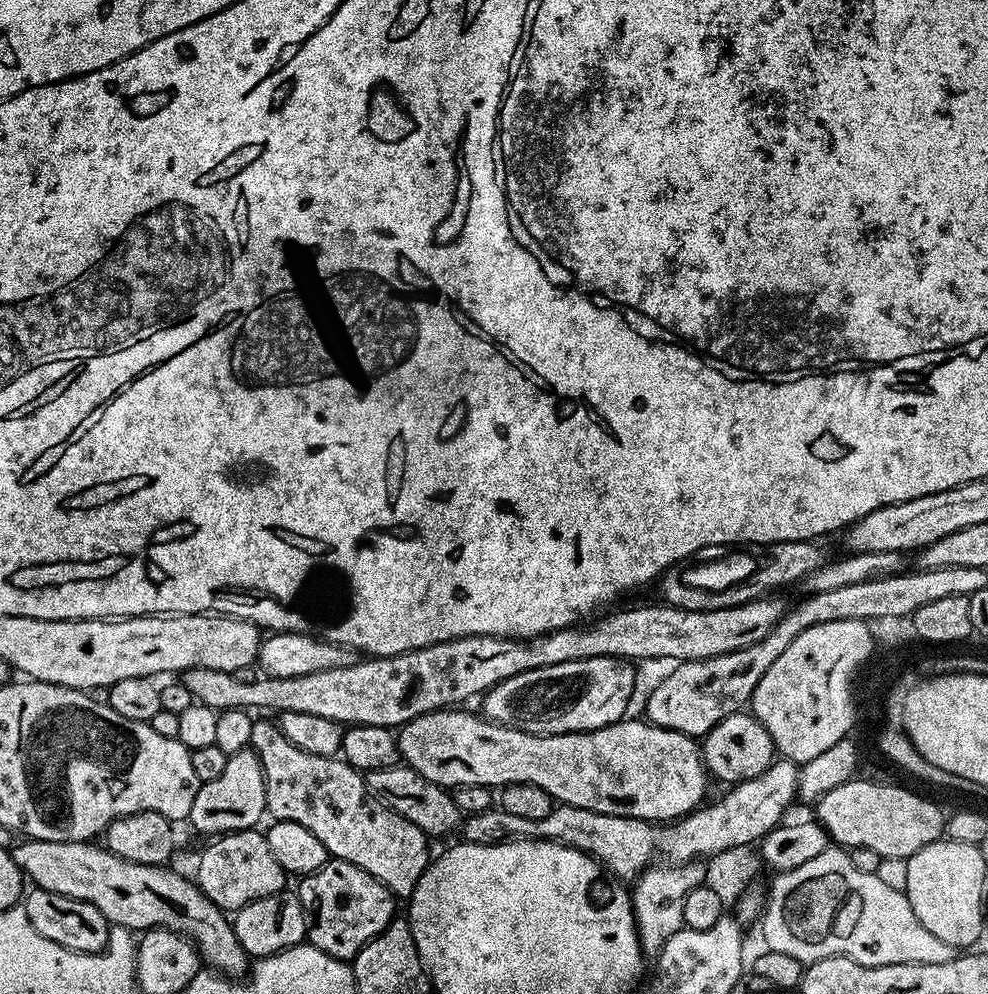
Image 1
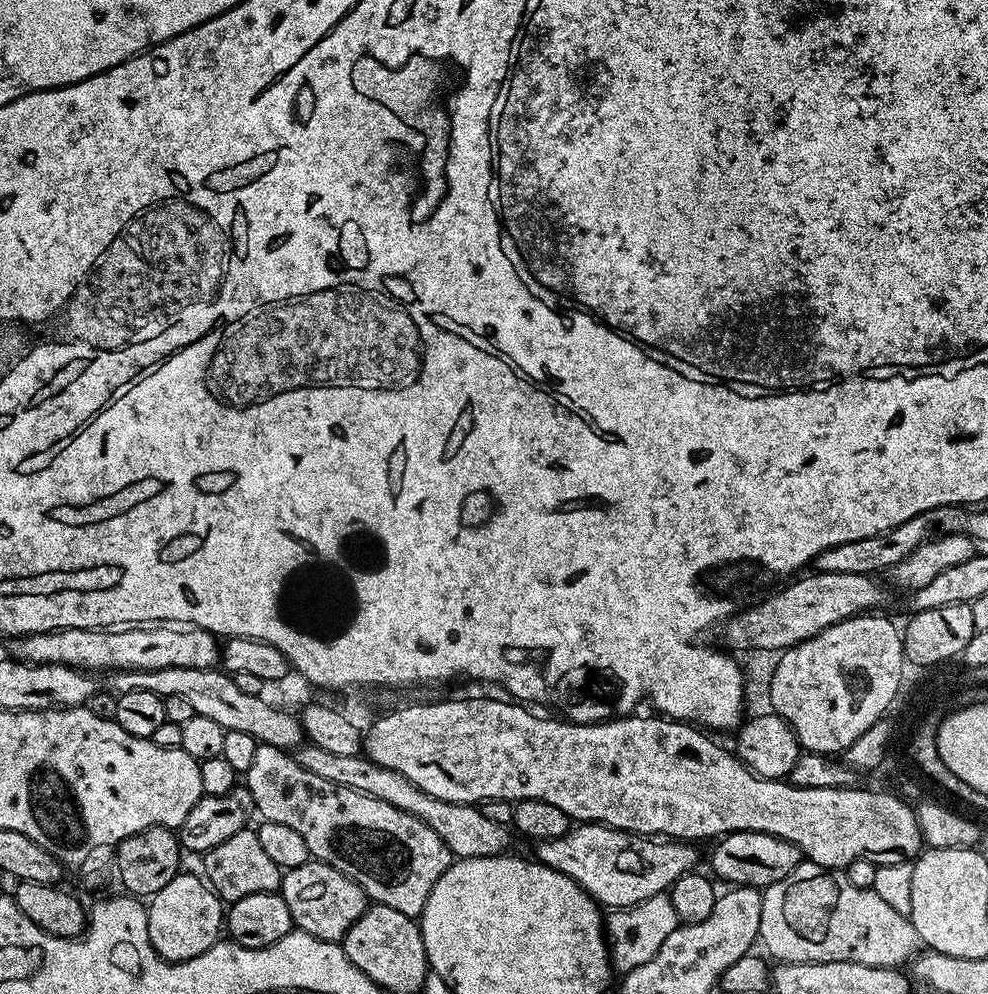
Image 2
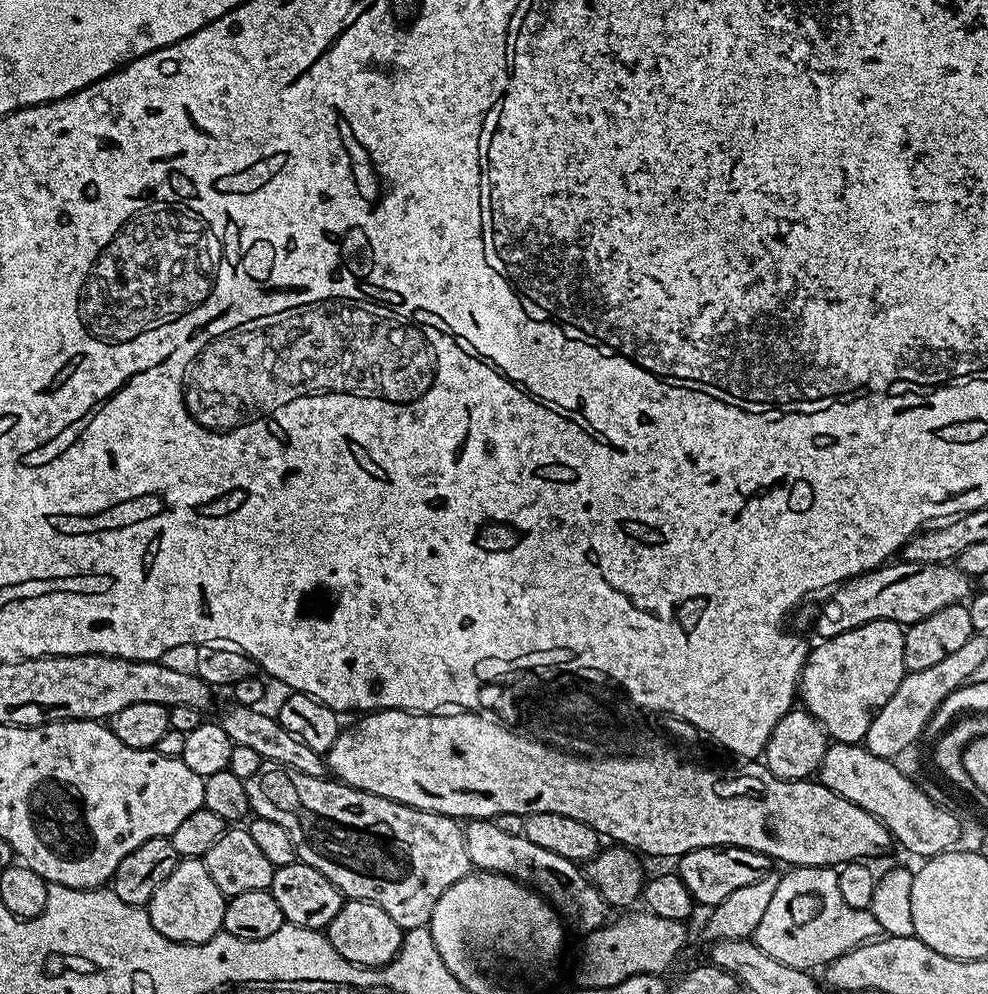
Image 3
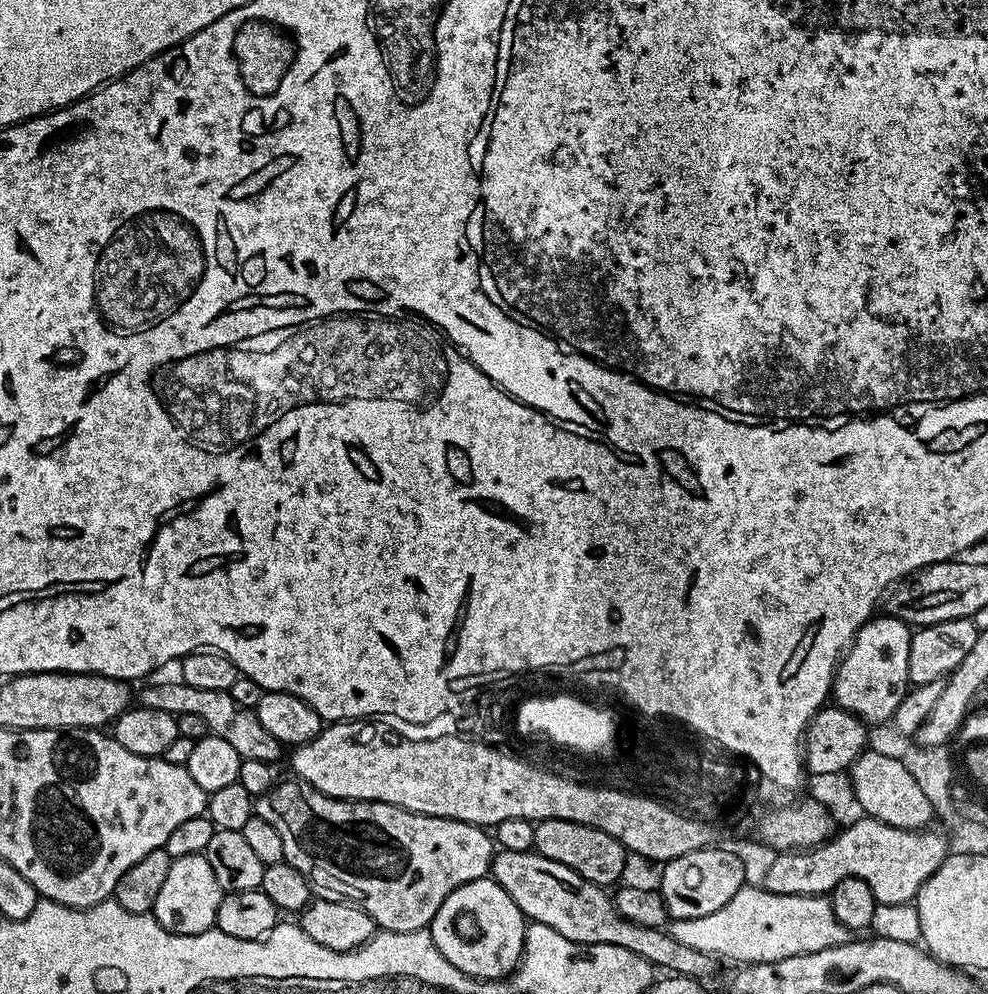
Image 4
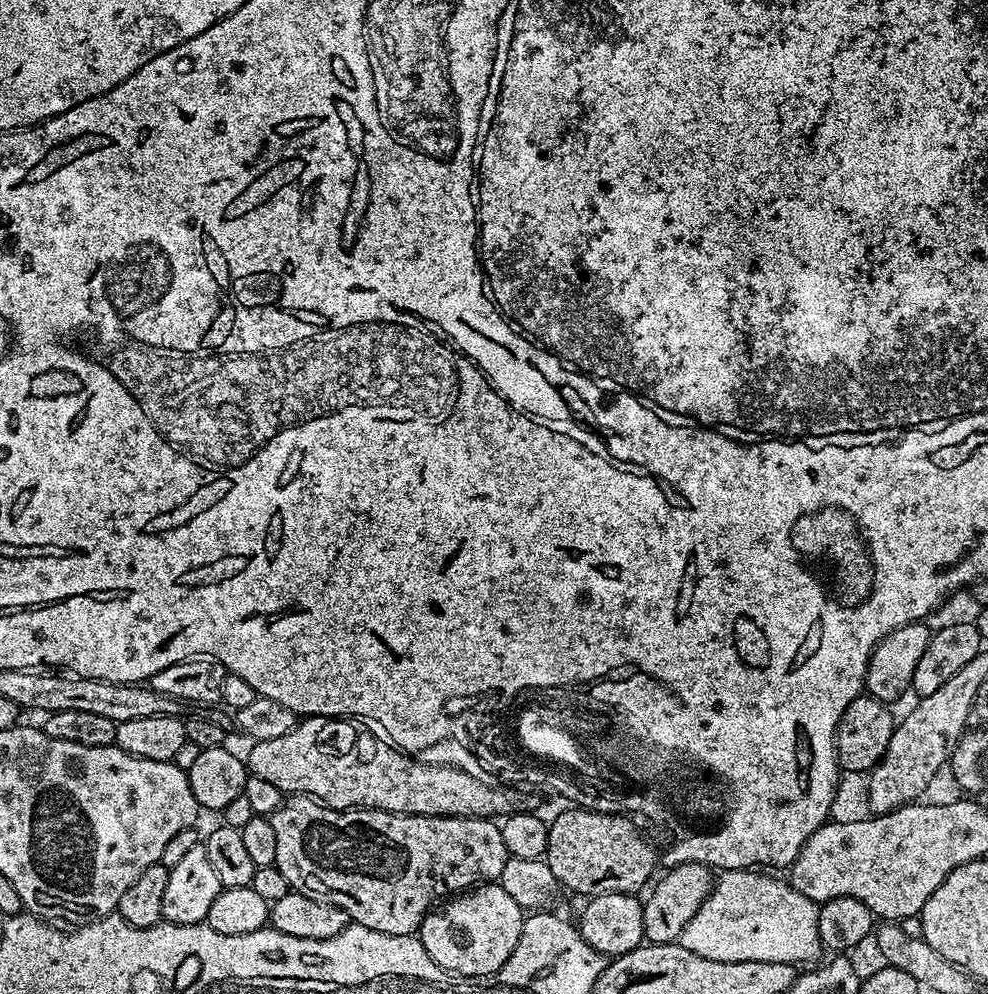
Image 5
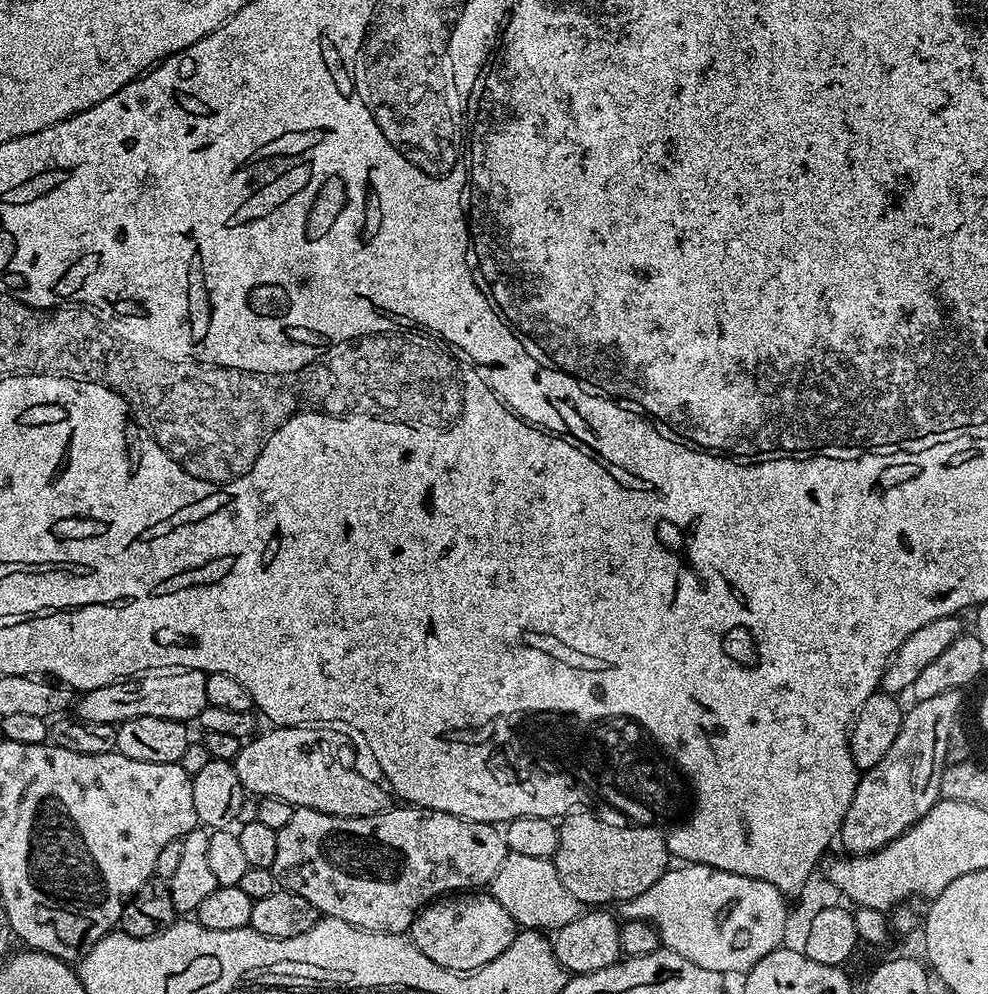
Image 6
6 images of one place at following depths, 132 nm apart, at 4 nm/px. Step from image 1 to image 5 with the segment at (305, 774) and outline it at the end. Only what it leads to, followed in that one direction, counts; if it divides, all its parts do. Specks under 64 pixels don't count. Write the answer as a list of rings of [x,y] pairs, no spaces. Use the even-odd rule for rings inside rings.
[[[292,794],[285,799],[284,805],[270,819],[274,826],[274,839],[276,839],[278,845],[274,867],[282,870],[282,875],[285,876],[289,889],[306,894],[310,898],[318,898],[322,902],[330,902],[334,906],[342,906],[342,910],[346,910],[351,923],[361,924],[369,932],[381,932],[391,936],[413,935],[437,902],[443,901],[453,894],[471,890],[481,884],[499,881],[502,866],[506,866],[506,862],[510,858],[506,850],[506,842],[502,842],[500,824],[492,818],[481,818],[479,816],[407,816],[401,812],[383,812],[377,808],[329,808],[327,804],[322,804],[310,796]]]

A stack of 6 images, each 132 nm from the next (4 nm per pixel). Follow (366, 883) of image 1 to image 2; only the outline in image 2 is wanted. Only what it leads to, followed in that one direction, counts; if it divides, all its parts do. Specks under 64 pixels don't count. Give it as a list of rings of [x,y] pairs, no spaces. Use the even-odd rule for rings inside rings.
[[[311,858],[302,866],[289,868],[281,875],[279,894],[290,910],[293,925],[299,931],[329,942],[343,941],[350,926],[362,918],[370,903],[356,880],[342,874],[342,870],[334,870],[332,864]]]

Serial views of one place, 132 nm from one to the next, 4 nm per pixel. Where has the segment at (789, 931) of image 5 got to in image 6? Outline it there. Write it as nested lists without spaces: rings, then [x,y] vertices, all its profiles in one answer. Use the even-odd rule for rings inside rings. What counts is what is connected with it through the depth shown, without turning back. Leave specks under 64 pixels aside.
[[[685,863],[684,868],[669,867],[667,872],[650,886],[650,890],[638,894],[638,898],[625,900],[622,905],[624,920],[646,920],[660,933],[660,943],[672,952],[690,958],[706,970],[721,974],[739,972],[744,974],[759,959],[785,943],[784,931],[788,928],[788,908],[784,905],[785,893],[758,878],[746,878],[723,872],[705,864]]]

